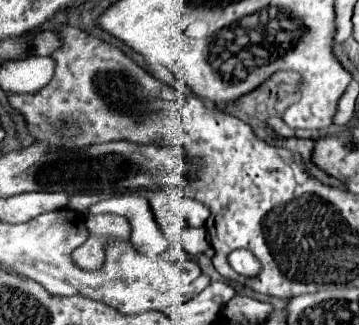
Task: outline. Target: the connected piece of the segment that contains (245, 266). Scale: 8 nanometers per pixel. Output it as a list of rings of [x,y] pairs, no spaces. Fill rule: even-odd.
[[[236,251],[236,255],[228,257],[230,267],[240,275],[256,275],[258,273],[258,261],[250,251]]]

